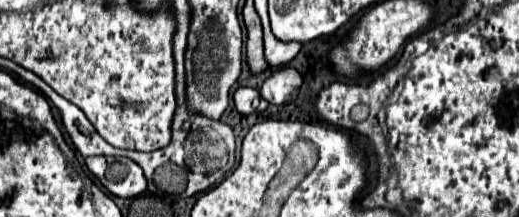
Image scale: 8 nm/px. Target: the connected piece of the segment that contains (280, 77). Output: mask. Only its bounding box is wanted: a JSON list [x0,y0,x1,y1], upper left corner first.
[259,68,301,106]

